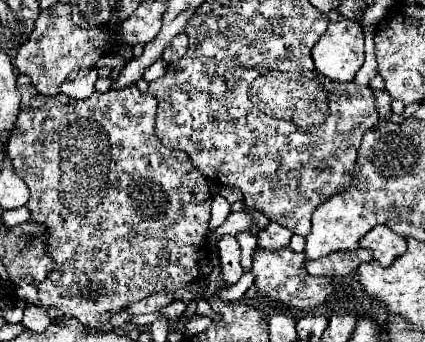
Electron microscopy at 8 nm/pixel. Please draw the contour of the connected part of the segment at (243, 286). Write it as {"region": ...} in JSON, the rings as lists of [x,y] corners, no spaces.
{"region":[[[242,274],[240,280],[238,280],[236,284],[228,286],[226,290],[220,290],[218,296],[220,296],[222,300],[230,300],[230,302],[234,302],[234,300],[242,300],[244,294],[246,294],[246,290],[248,290],[250,286],[252,286],[252,274]]]}

